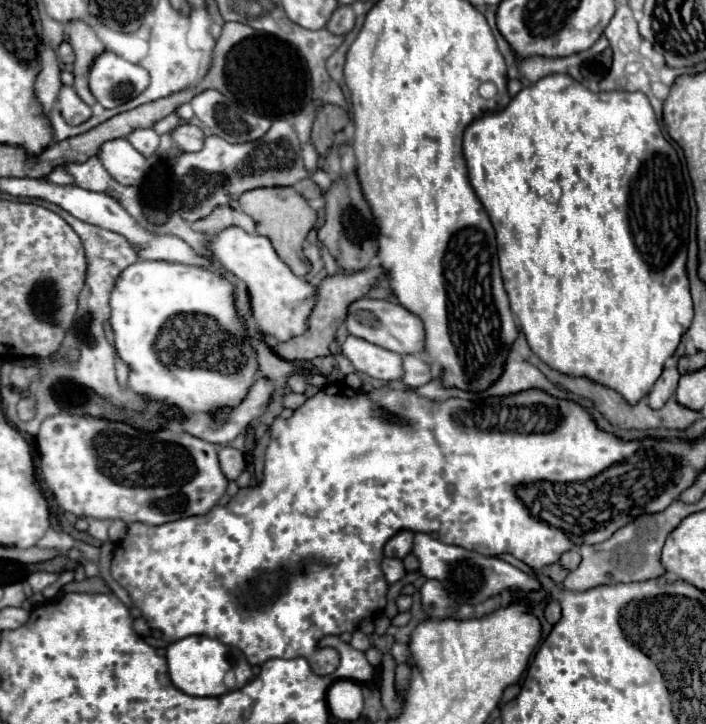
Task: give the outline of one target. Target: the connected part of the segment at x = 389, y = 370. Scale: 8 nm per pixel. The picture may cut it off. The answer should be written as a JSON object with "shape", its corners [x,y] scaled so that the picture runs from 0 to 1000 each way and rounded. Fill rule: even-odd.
{"shape":[[[490,465],[484,474],[484,488],[507,515],[518,515],[521,521],[541,526],[569,521],[569,490],[558,485],[541,482],[507,465]]]}

